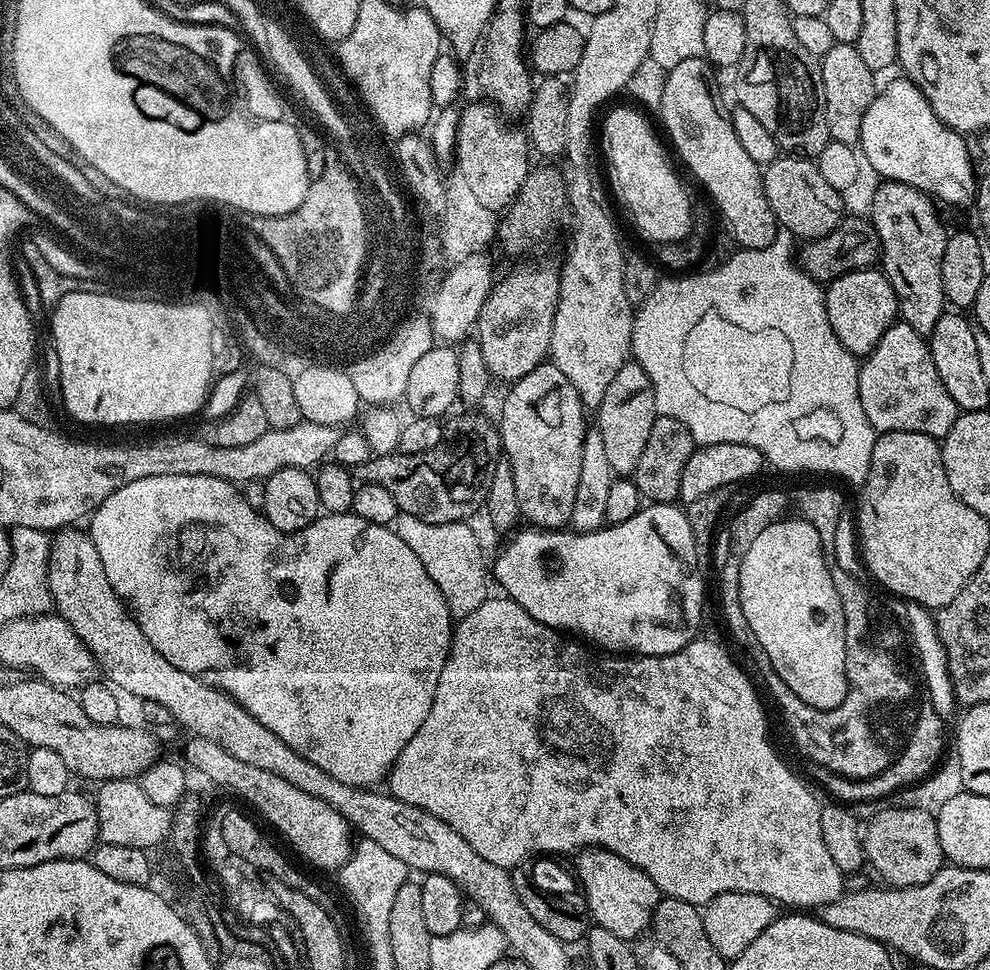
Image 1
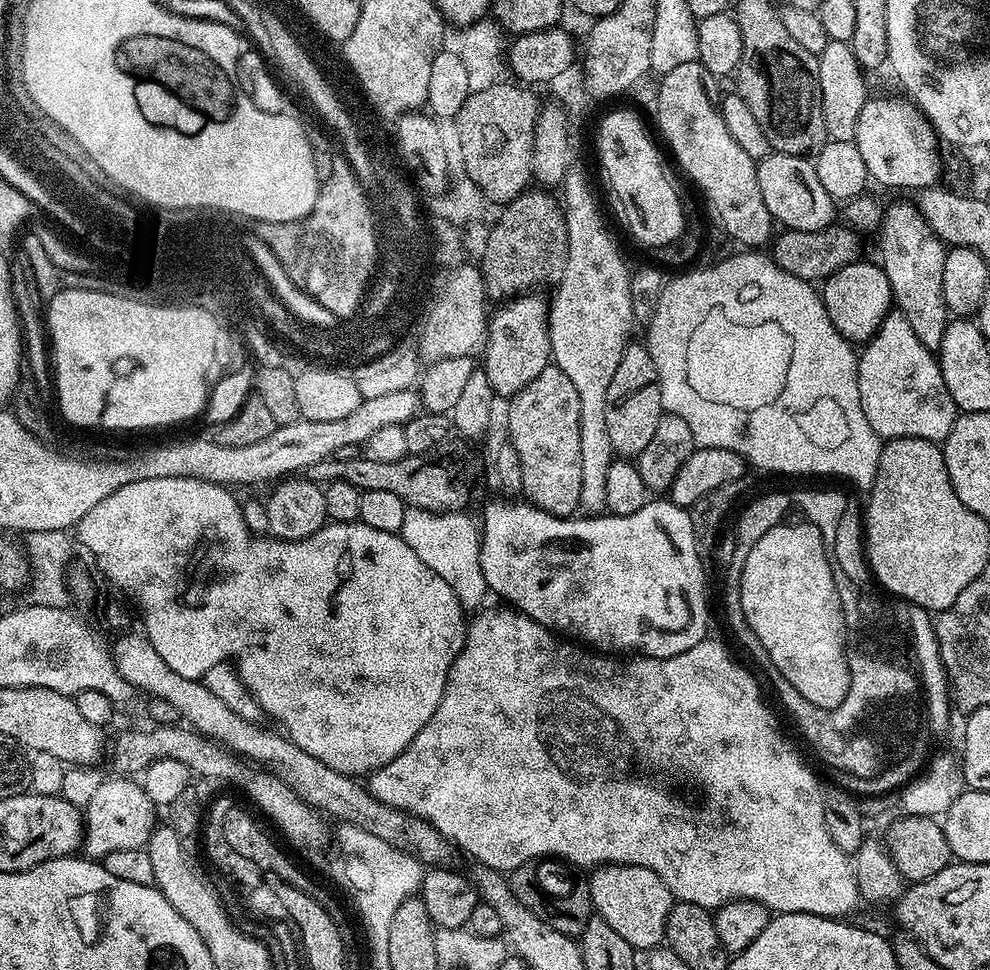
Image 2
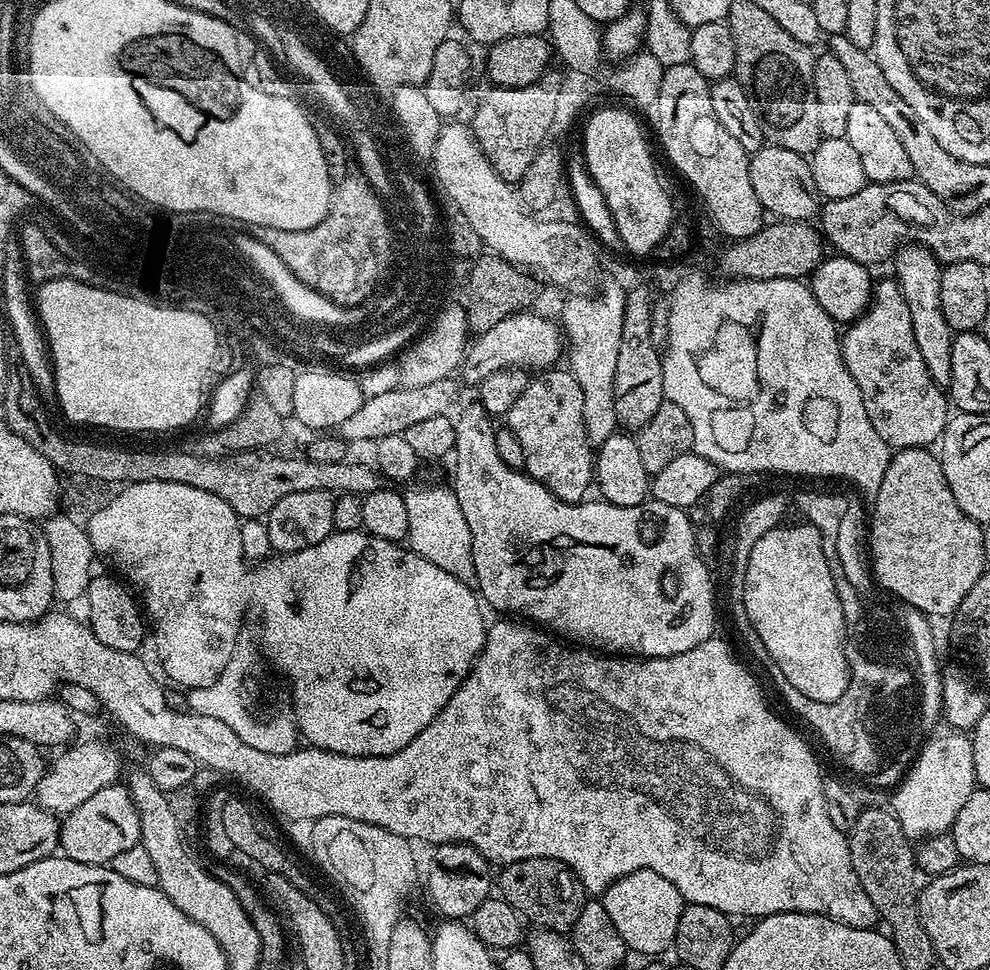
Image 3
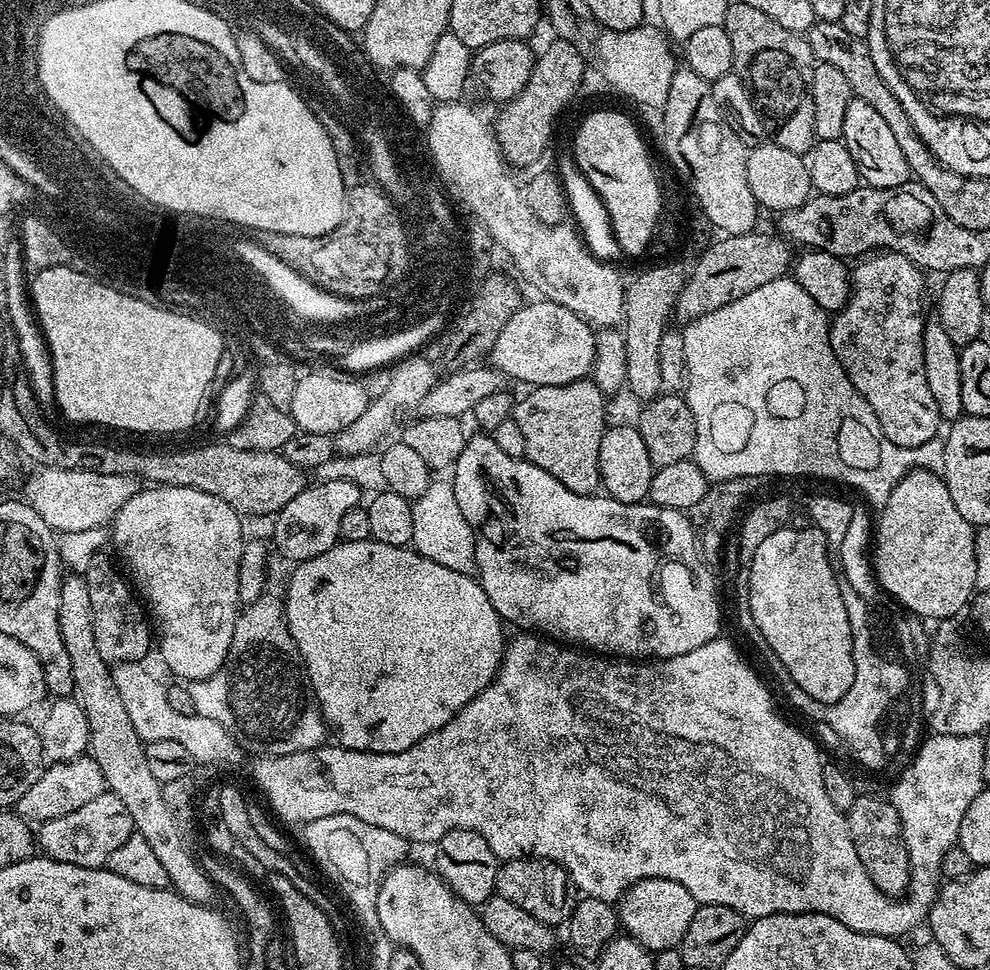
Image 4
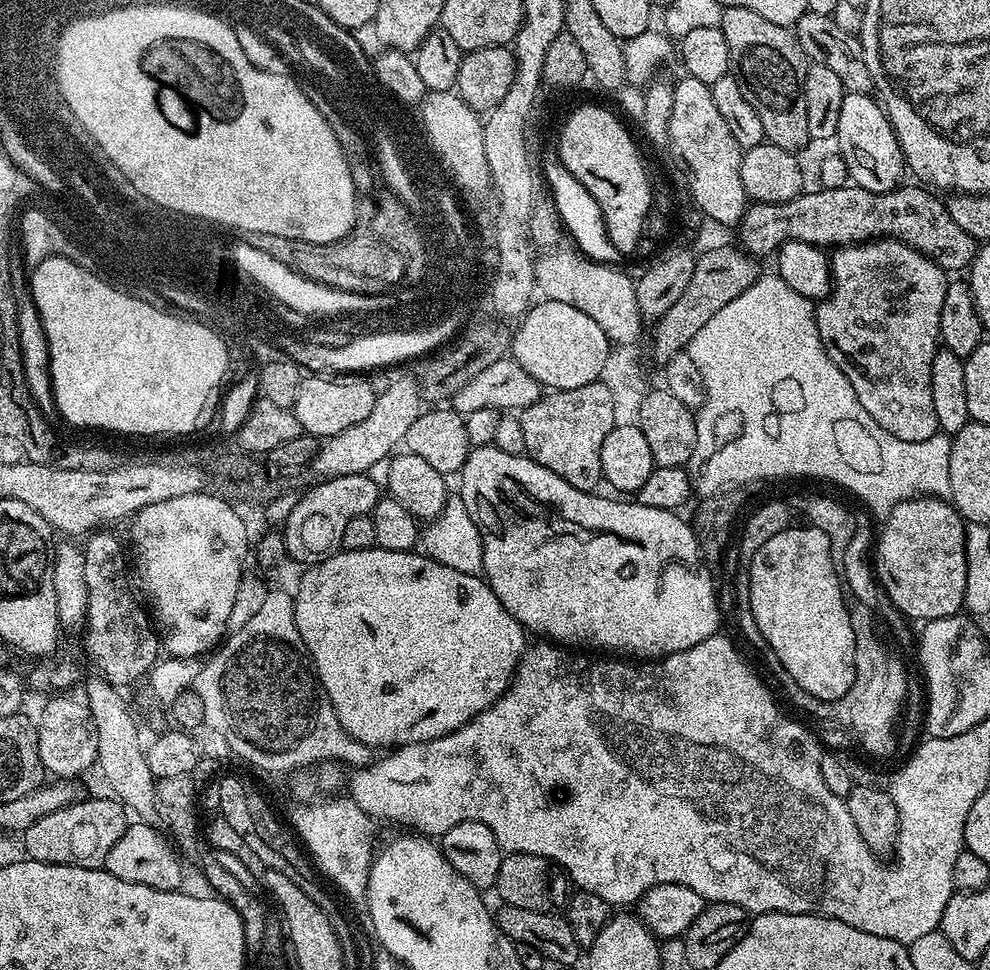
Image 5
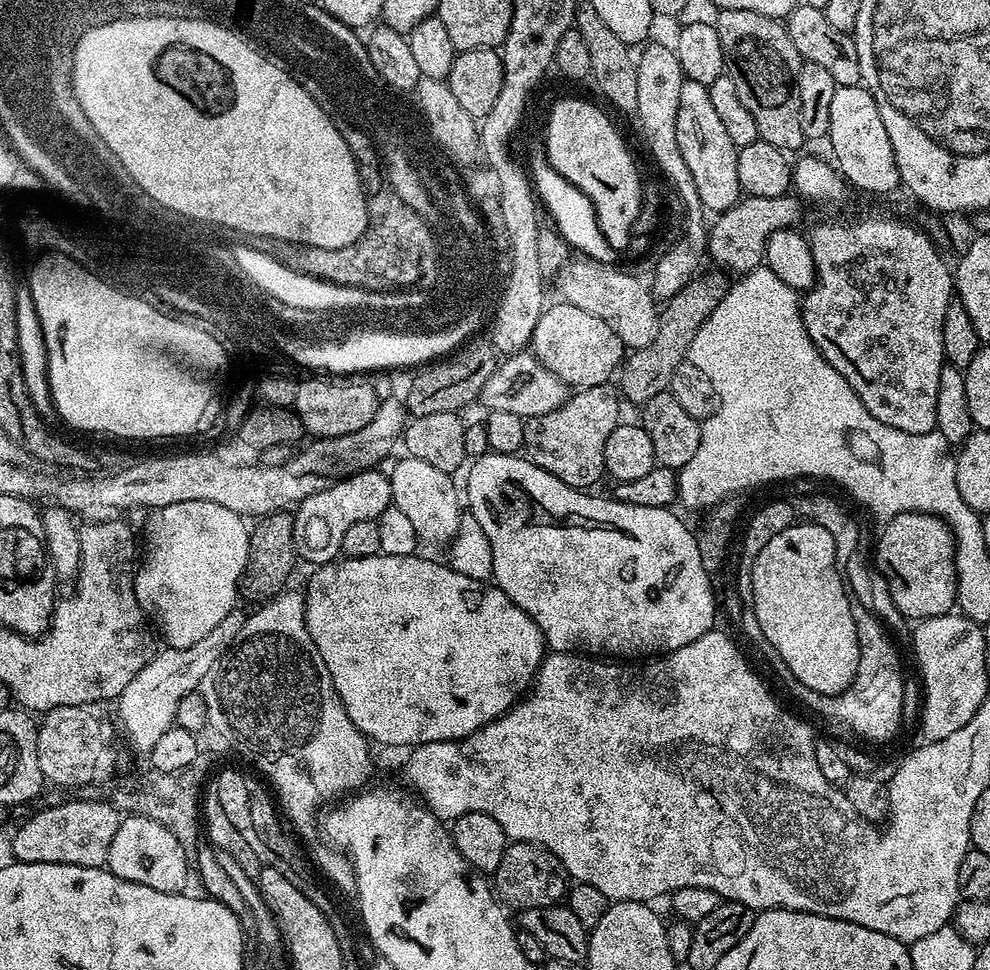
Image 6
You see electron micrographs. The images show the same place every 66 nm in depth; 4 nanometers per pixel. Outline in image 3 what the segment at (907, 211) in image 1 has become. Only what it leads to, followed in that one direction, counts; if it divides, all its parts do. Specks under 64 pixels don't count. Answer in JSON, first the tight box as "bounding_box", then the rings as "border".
{"bounding_box":[894,242,953,386],"border":[[[908,242],[895,253],[896,273],[894,279],[902,290],[902,298],[906,298],[906,306],[910,306],[910,326],[914,326],[914,342],[918,342],[918,351],[922,353],[922,362],[926,362],[926,370],[941,386],[952,382],[952,338],[953,331],[946,322],[946,314],[942,314],[942,294],[940,293],[940,273],[942,265],[931,250],[916,242]]]}

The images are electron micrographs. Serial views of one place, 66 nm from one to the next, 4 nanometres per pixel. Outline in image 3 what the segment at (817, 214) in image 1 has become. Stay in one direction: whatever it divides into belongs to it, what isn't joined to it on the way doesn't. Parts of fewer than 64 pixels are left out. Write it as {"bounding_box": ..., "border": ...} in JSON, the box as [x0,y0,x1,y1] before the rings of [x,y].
{"bounding_box":[750,144,822,222],"border":[[[768,144],[751,153],[750,186],[754,186],[754,194],[758,194],[758,202],[765,213],[774,215],[784,222],[808,222],[819,213],[822,207],[811,177],[811,166],[803,156],[794,154],[794,150],[780,148],[777,144]]]}

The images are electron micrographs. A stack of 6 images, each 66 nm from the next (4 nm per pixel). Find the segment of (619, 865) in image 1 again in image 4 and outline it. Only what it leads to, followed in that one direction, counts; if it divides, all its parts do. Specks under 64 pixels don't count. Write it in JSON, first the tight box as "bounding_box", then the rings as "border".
{"bounding_box":[618,878,697,954],"border":[[[646,878],[634,882],[618,901],[618,924],[649,952],[655,954],[667,948],[676,948],[682,942],[687,927],[697,910],[694,894],[670,878]]]}

